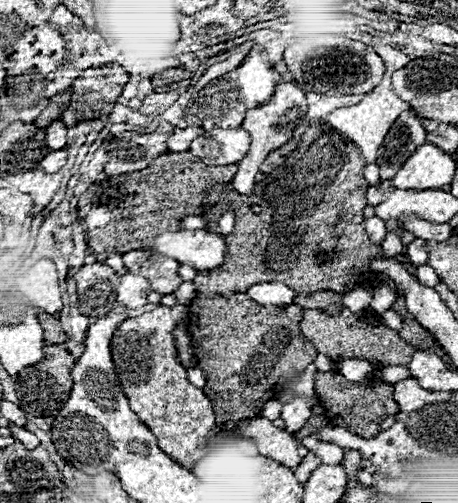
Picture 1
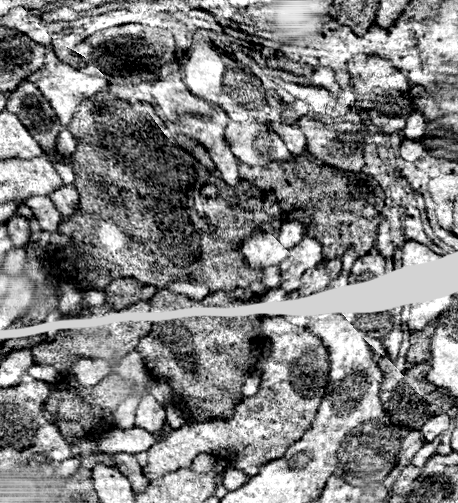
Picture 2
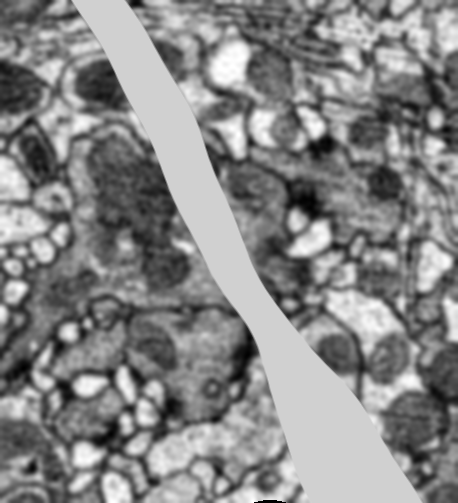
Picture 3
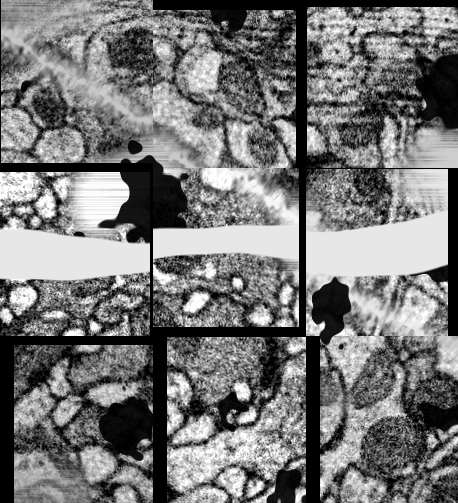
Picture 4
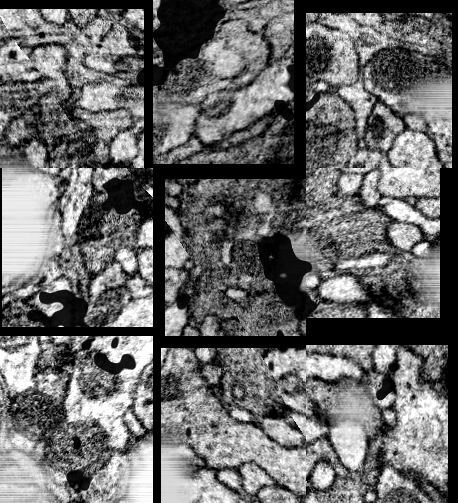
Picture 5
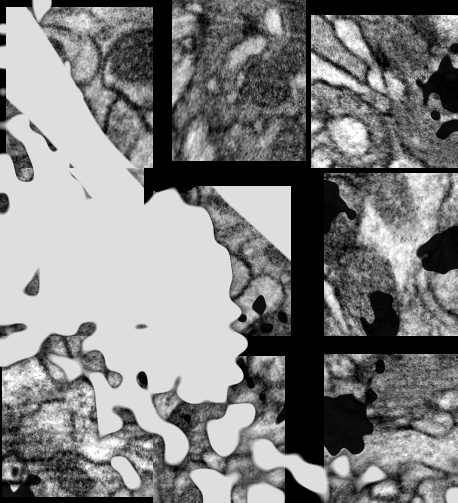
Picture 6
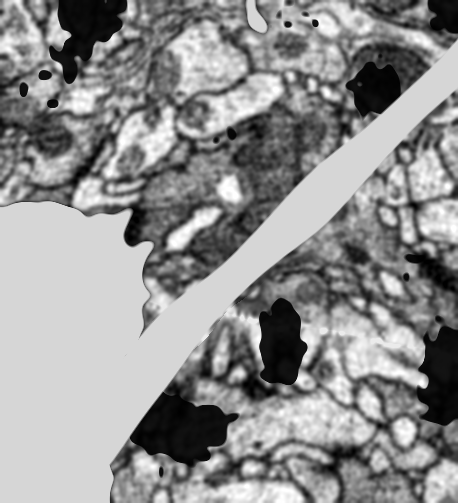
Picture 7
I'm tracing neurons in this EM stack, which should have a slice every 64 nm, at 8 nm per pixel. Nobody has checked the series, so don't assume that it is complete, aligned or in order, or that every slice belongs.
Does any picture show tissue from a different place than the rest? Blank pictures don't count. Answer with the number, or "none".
none

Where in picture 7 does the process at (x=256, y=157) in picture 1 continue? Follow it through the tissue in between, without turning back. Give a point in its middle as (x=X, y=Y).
(x=212, y=114)

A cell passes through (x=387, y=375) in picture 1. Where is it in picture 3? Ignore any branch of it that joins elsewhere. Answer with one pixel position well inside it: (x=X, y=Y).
(x=40, y=379)

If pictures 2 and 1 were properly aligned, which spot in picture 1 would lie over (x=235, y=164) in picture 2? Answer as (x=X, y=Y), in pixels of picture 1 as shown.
(x=239, y=165)

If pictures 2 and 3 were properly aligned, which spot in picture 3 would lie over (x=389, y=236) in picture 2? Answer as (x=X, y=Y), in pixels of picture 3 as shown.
(x=405, y=234)

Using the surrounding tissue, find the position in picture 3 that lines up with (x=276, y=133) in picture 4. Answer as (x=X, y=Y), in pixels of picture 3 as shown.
(x=302, y=118)

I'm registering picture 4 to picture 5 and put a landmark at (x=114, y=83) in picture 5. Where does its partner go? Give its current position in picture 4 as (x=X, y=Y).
(x=322, y=72)

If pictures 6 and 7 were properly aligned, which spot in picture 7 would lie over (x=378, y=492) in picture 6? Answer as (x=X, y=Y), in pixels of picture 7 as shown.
(x=248, y=470)

